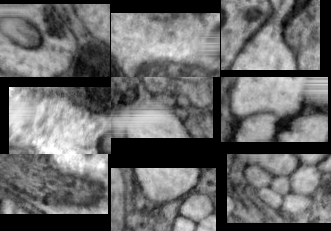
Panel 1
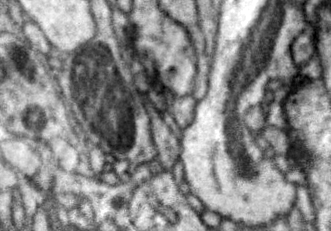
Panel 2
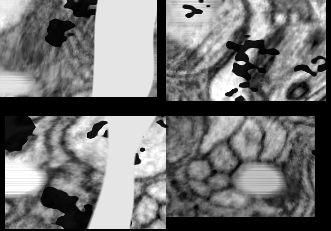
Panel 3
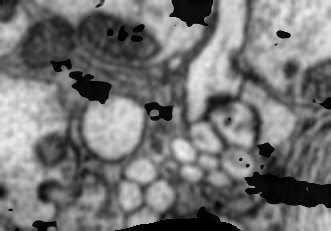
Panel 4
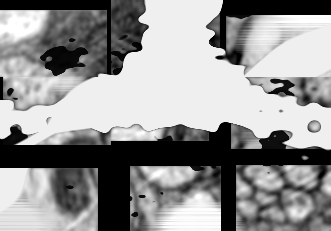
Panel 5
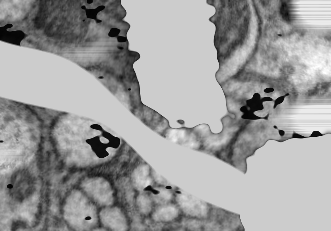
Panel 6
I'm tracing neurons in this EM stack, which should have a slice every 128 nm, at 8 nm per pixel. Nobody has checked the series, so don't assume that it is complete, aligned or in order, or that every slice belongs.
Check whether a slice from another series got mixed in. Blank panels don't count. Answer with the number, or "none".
2

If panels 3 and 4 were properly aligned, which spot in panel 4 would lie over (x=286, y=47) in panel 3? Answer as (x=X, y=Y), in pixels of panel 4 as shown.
(x=268, y=32)

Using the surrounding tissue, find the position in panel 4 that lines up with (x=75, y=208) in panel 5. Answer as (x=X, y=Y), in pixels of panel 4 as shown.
(x=38, y=167)

